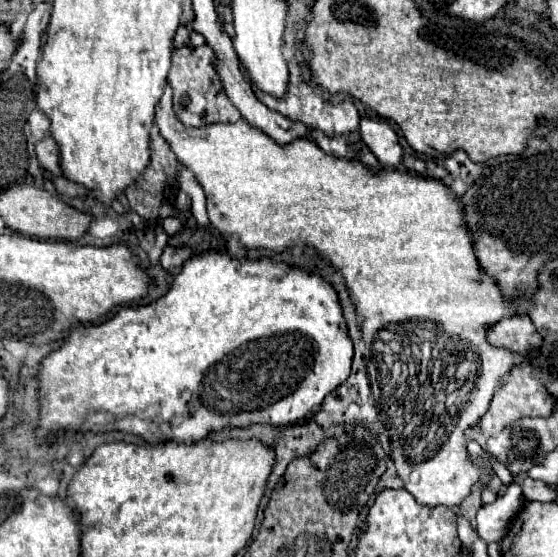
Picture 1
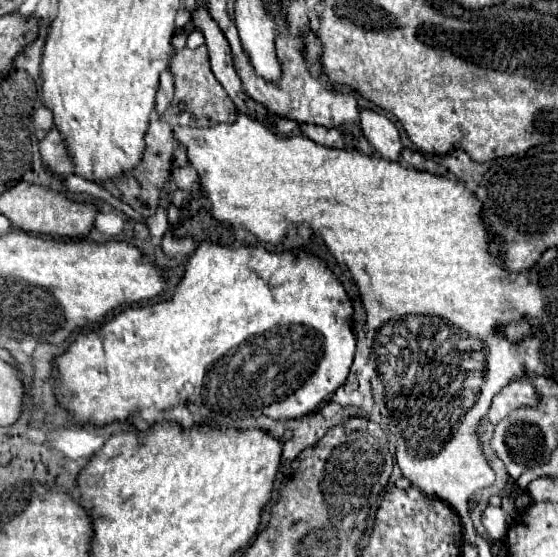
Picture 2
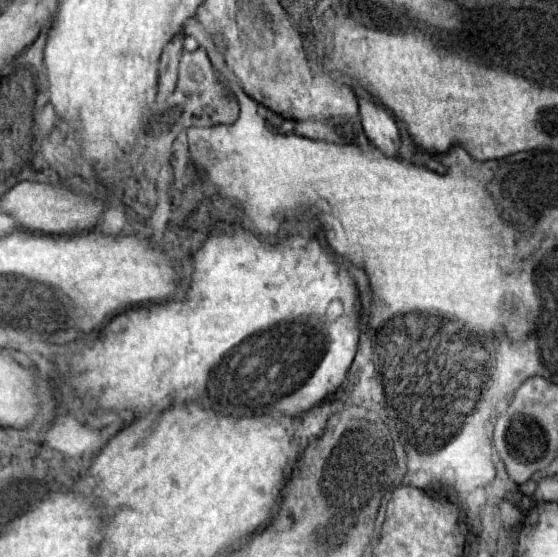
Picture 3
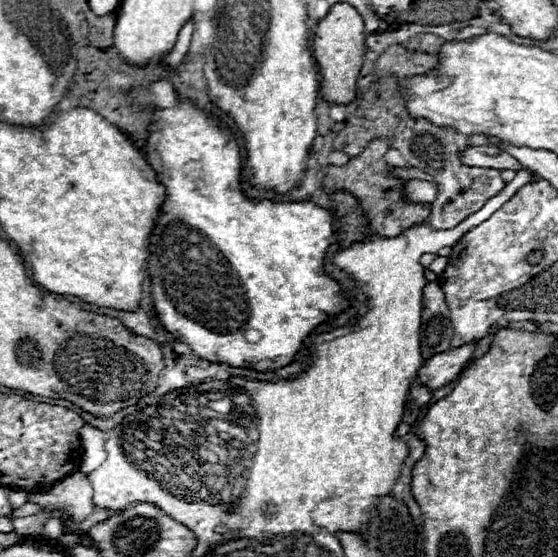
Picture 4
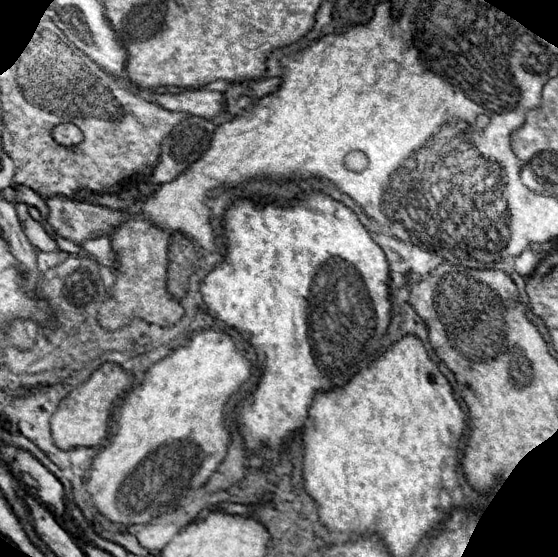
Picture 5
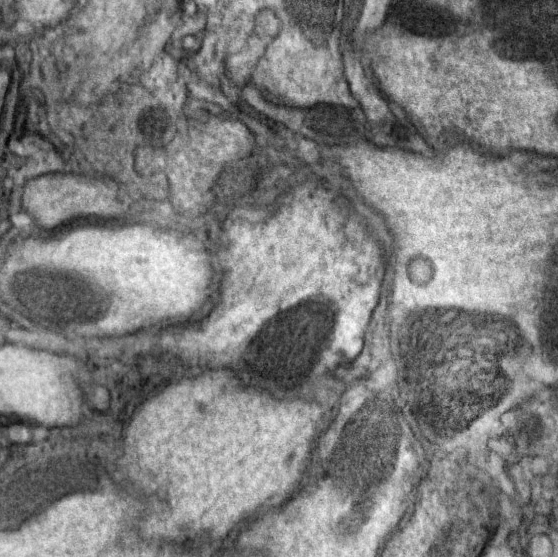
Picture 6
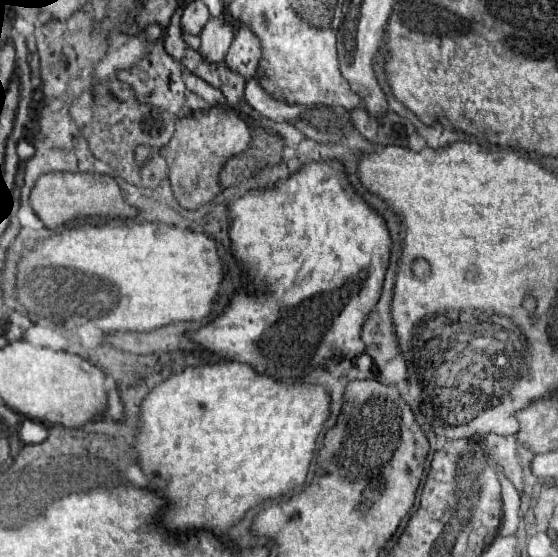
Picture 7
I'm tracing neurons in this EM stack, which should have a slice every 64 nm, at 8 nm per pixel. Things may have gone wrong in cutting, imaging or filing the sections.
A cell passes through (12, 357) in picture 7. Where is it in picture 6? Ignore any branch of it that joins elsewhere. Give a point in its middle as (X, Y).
(28, 384)

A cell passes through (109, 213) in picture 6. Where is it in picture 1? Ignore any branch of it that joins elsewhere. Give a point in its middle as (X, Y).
(26, 210)

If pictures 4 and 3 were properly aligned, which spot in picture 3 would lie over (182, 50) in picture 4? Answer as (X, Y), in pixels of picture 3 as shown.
(45, 362)

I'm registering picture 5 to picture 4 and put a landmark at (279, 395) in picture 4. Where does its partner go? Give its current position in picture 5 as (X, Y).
(353, 189)

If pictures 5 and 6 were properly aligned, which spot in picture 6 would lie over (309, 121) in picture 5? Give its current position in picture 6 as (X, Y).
(424, 210)

